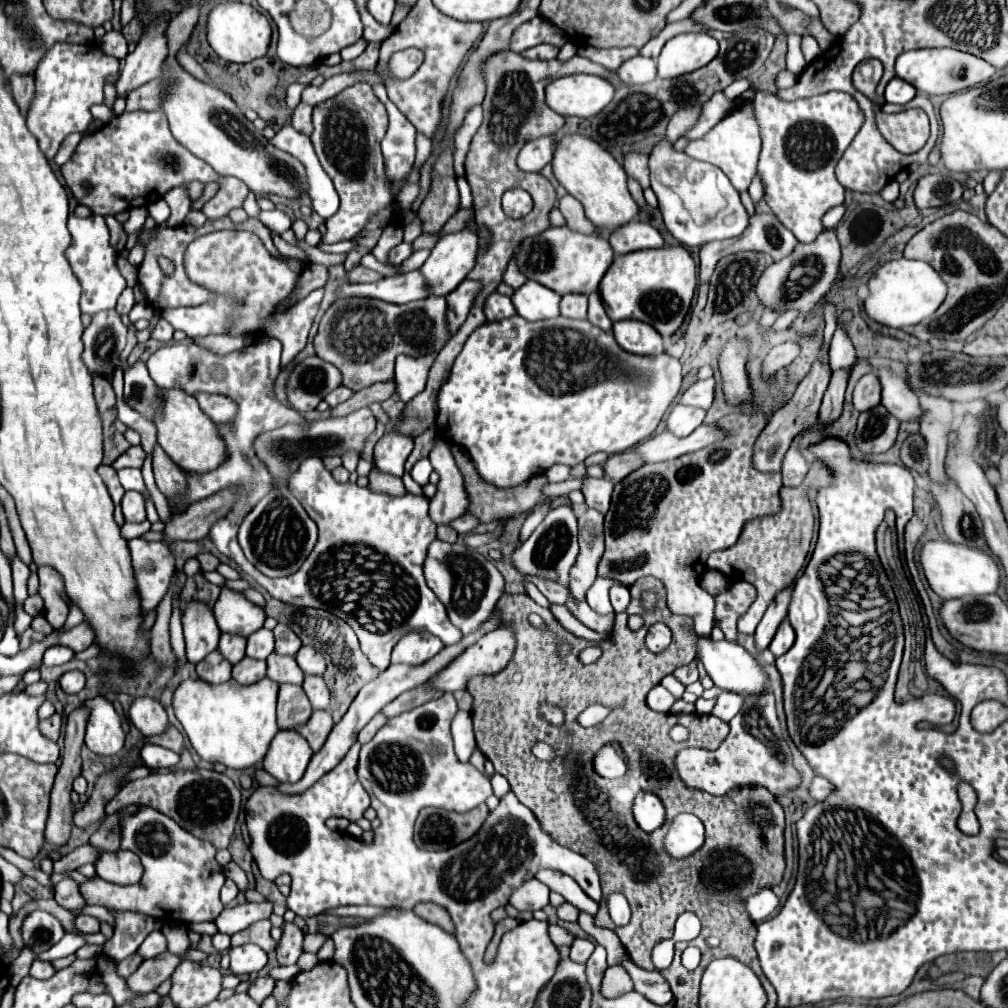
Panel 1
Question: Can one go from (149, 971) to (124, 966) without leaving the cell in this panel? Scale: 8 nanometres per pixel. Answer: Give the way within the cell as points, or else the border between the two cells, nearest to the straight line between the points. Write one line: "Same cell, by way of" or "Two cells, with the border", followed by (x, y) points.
Two cells, with the border (126, 980), (126, 978), (129, 978), (142, 965), (143, 959)

